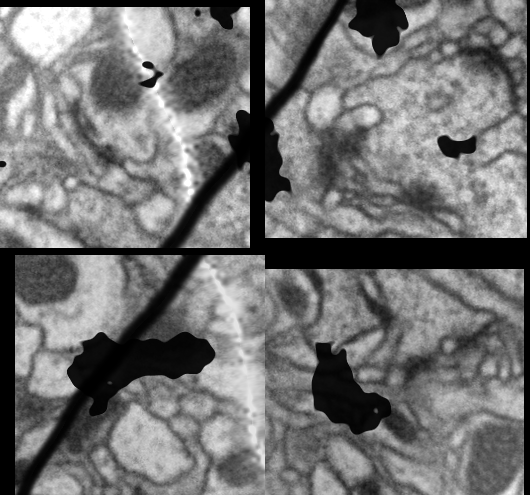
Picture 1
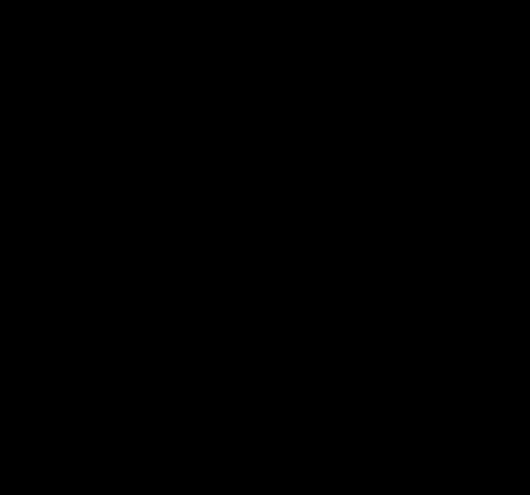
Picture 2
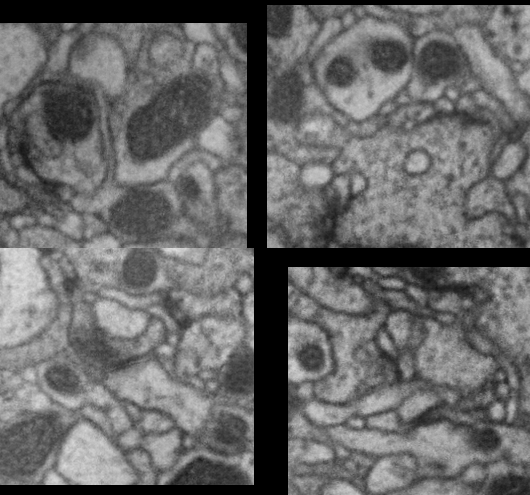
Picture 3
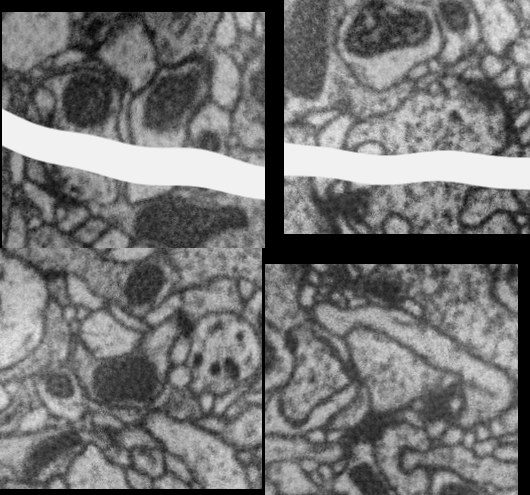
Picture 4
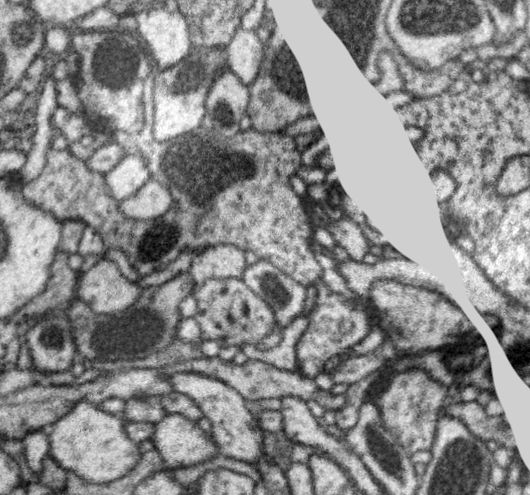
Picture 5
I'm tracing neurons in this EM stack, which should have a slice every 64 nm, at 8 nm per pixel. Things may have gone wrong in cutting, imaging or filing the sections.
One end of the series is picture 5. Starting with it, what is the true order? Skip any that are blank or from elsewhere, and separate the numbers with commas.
5, 4, 1, 3

